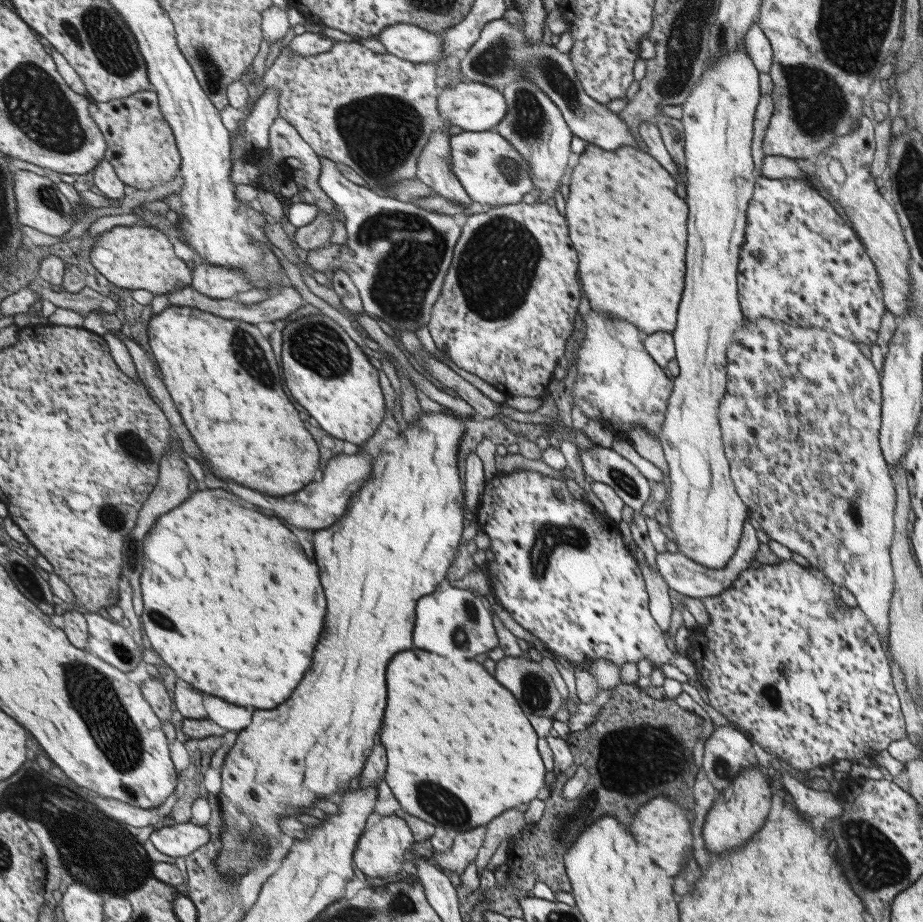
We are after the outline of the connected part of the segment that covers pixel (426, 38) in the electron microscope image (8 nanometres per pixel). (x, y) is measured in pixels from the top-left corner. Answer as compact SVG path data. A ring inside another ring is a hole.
M399 23L385 27L377 37L387 53L420 66L439 61L443 56L439 34L411 23Z

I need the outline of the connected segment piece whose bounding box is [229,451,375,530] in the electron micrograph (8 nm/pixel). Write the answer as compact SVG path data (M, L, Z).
M361 451L353 455L341 453L332 458L322 474L321 482L315 480L309 486L305 486L301 492L289 494L289 496L281 496L281 498L265 496L261 492L255 492L255 490L245 488L245 486L235 484L235 482L231 482L229 490L233 490L233 494L237 494L237 496L261 506L261 508L275 510L281 518L285 518L289 524L293 524L297 528L309 528L309 530L326 529L333 525L333 522L337 522L348 511L349 497L351 497L351 493L361 489L361 483L369 477L373 459L375 459L373 456Z

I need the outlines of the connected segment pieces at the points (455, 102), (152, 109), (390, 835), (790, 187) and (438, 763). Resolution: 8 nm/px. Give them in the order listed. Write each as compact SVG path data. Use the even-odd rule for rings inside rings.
M479 82L454 83L442 89L438 109L441 120L463 131L486 131L507 116L507 100L501 91Z
M145 90L111 102L91 101L91 112L109 146L104 160L114 166L126 185L149 190L180 174L183 160L176 135L165 119L156 91Z
M397 815L378 817L371 822L370 826L367 826L365 833L360 835L353 853L353 862L366 877L402 876L404 875L403 863L413 842L411 832L403 819Z
M763 176L755 178L753 184L753 193L751 199L747 203L745 214L745 241L739 247L739 261L737 261L737 300L739 300L739 308L741 314L749 321L755 321L757 317L767 317L769 319L777 319L785 324L801 327L821 327L833 334L839 335L849 341L863 342L869 346L873 345L877 339L877 333L880 330L881 320L885 314L884 295L881 294L879 288L879 278L877 278L876 268L873 266L872 260L868 254L863 250L861 242L857 242L857 236L853 234L853 230L845 224L845 220L833 212L831 204L827 200L823 200L815 190L811 190L805 179L781 178L770 179Z
M413 648L413 650L405 650L401 654L397 654L397 658L393 658L393 662L389 662L389 706L385 706L385 730L381 730L381 744L385 748L385 756L387 756L387 768L385 768L385 784L390 788L392 795L397 800L398 805L411 816L416 816L421 820L428 822L433 826L441 826L452 835L468 832L477 826L487 824L495 816L499 816L503 810L513 808L515 804L527 804L531 798L535 798L537 790L543 786L543 764L541 758L537 754L535 748L535 732L529 726L525 714L521 712L521 708L517 706L515 698L509 694L509 690L505 690L503 686L499 686L485 670L481 664L477 662L463 662L463 686L459 680L459 690L455 690L455 686L445 680L445 676L441 678L431 662L431 654L429 650L421 650L421 648Z

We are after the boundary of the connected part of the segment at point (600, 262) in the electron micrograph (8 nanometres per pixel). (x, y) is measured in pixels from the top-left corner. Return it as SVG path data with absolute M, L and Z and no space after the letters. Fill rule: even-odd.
M589 143L575 160L577 164L571 168L569 196L565 202L565 218L569 218L573 250L581 254L581 286L585 286L589 306L597 306L597 310L605 310L605 314L617 314L633 322L646 335L655 331L673 332L683 288L683 252L687 236L687 208L673 192L673 178L652 155L627 146L605 151Z

